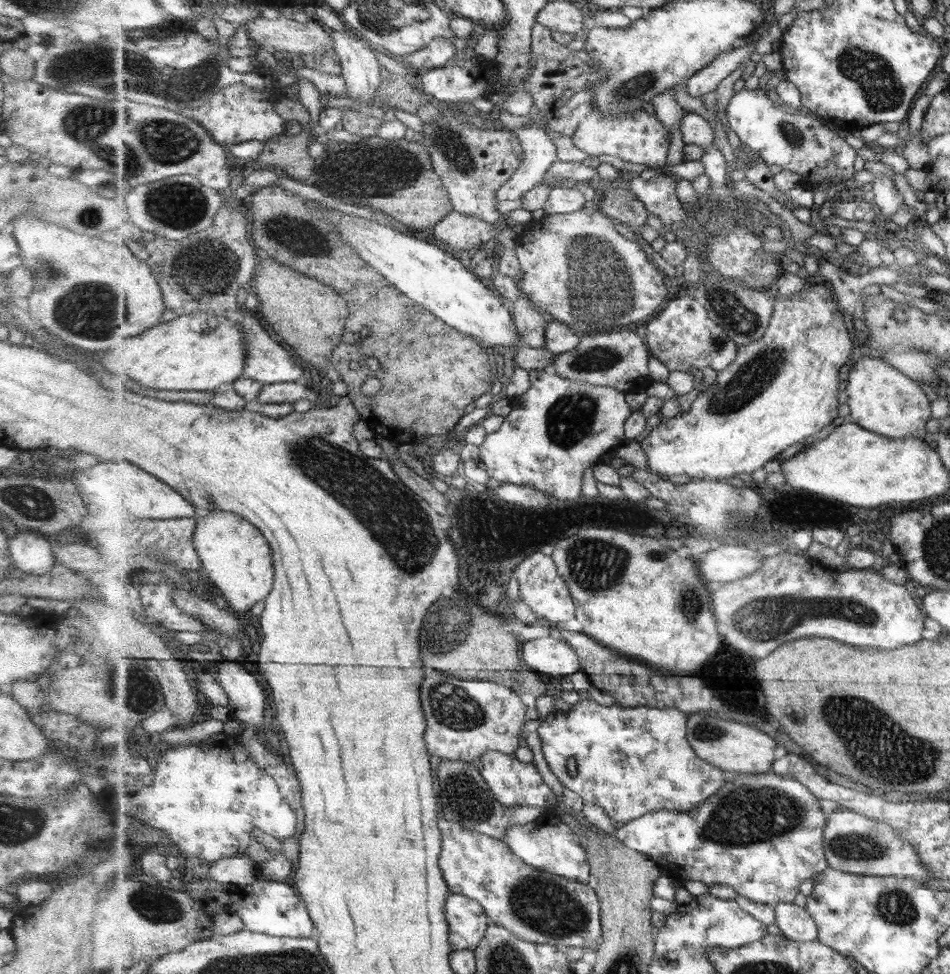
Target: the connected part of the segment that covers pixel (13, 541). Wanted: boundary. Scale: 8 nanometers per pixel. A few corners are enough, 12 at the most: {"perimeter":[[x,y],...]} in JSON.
{"perimeter":[[21,529],[8,538],[12,566],[41,576],[54,565],[51,540]]}

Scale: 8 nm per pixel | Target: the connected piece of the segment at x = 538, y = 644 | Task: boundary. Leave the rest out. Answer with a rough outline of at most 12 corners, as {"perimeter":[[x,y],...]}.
{"perimeter":[[551,634],[523,642],[531,671],[569,678],[577,652]]}

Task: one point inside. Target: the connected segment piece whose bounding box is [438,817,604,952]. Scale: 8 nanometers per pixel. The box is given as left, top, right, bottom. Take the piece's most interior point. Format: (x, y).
(536, 906)

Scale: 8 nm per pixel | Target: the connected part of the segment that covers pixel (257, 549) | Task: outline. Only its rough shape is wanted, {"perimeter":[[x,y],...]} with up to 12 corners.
{"perimeter":[[229,511],[204,512],[193,542],[222,602],[241,612],[274,589],[272,547]]}

